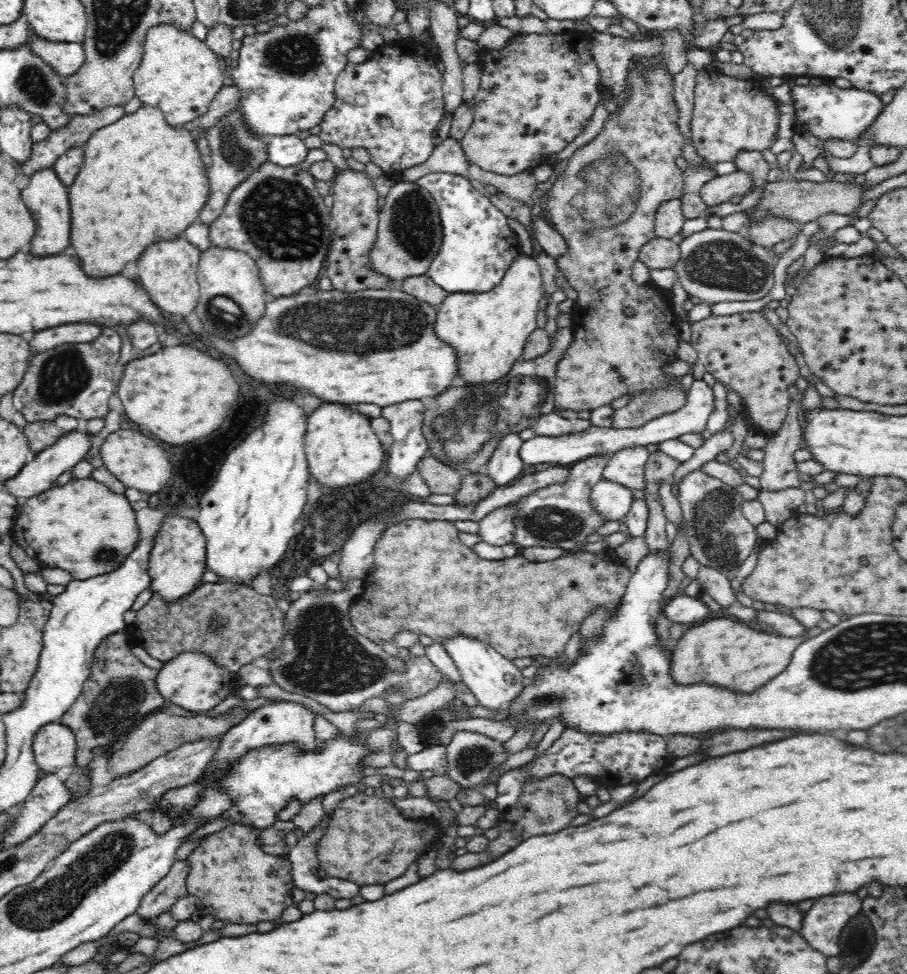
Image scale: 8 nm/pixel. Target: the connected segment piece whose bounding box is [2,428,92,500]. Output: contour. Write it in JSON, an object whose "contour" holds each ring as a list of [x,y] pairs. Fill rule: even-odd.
{"contour":[[[82,428],[78,431],[68,431],[62,435],[54,444],[44,448],[42,452],[36,454],[33,461],[24,464],[22,470],[6,480],[2,486],[8,488],[9,493],[19,500],[25,500],[31,496],[36,496],[53,487],[58,476],[62,476],[66,470],[72,470],[79,460],[84,460],[88,450],[92,446],[91,434],[86,433]]]}

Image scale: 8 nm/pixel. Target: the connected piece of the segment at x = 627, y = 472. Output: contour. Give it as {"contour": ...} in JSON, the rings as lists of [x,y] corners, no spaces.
{"contour":[[[644,446],[624,448],[618,450],[608,458],[608,464],[603,470],[603,479],[617,482],[632,490],[643,490],[644,464],[648,460],[649,452]]]}

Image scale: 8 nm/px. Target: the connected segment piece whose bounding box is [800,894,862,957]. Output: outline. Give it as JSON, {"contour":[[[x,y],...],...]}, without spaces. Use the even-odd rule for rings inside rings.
{"contour":[[[856,894],[824,896],[804,916],[801,935],[827,957],[840,953],[838,938],[850,916],[858,914],[862,902]]]}

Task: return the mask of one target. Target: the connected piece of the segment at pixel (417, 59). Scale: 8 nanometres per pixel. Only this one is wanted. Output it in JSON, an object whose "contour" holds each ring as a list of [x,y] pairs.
{"contour":[[[416,44],[416,48],[382,49],[361,64],[347,64],[335,80],[335,104],[326,112],[318,136],[327,144],[340,146],[342,151],[366,149],[370,162],[388,175],[426,162],[435,148],[436,131],[443,129],[443,121],[448,117],[443,101],[444,77],[435,67],[436,60],[427,46]]]}

